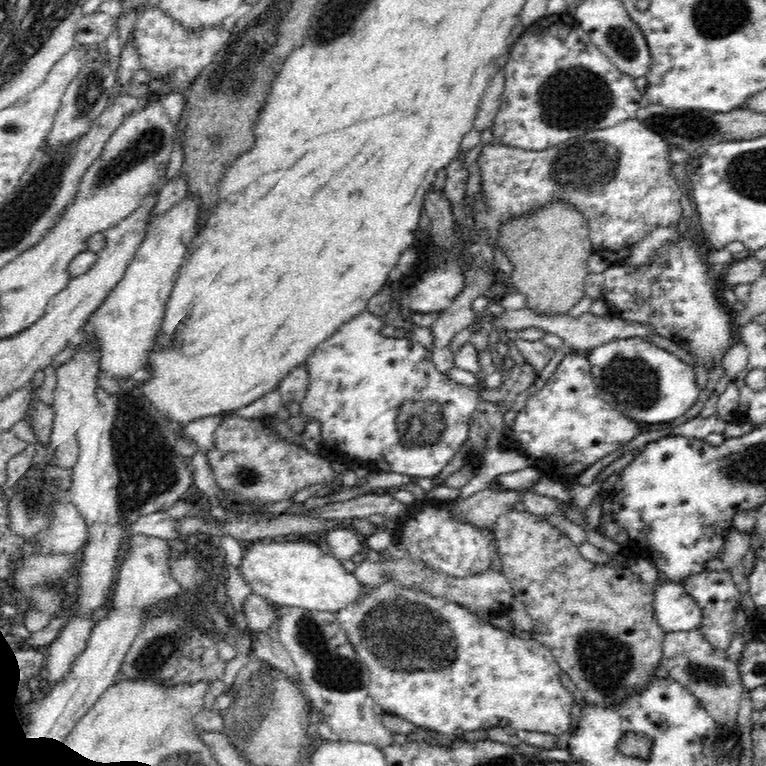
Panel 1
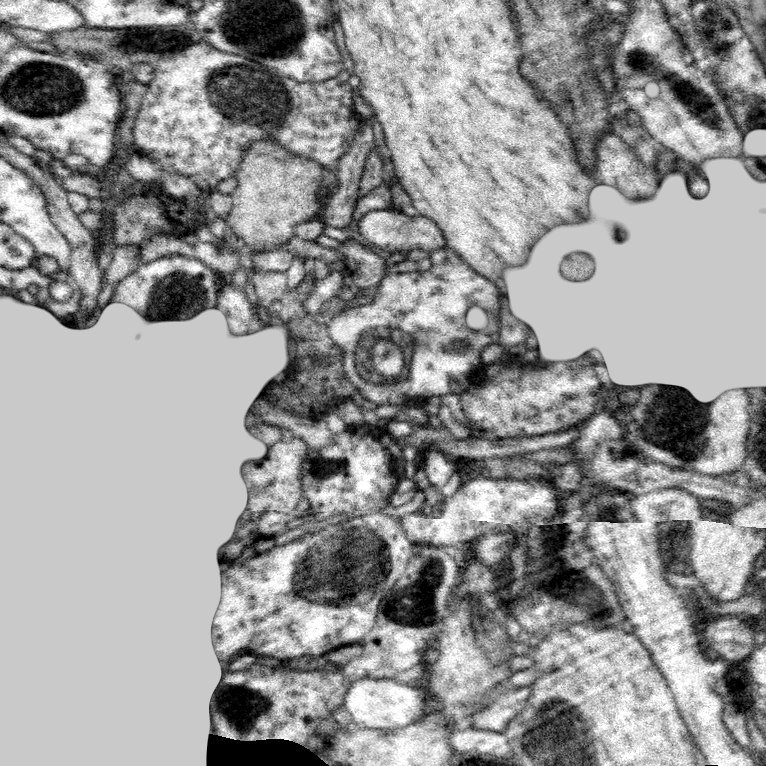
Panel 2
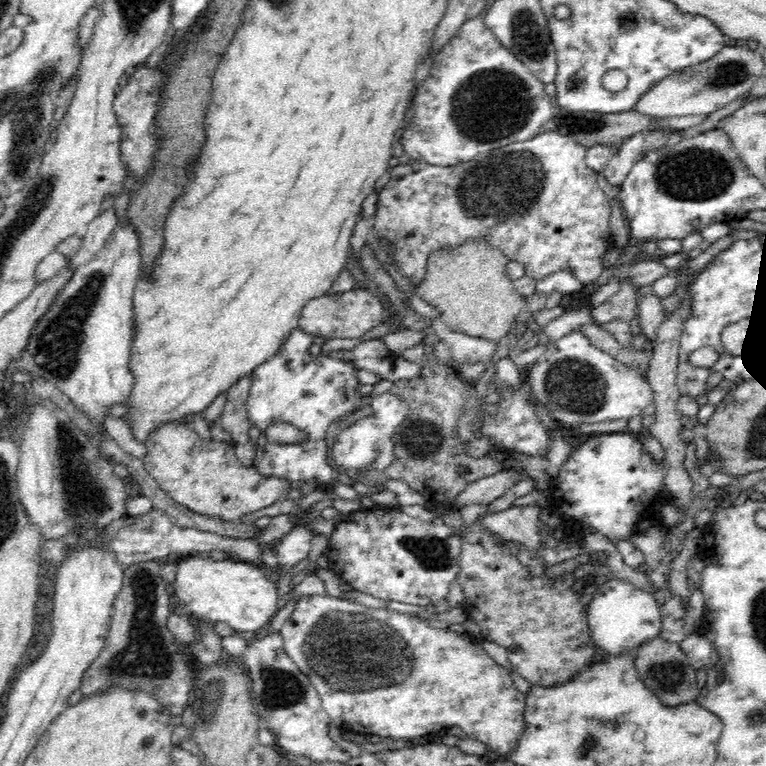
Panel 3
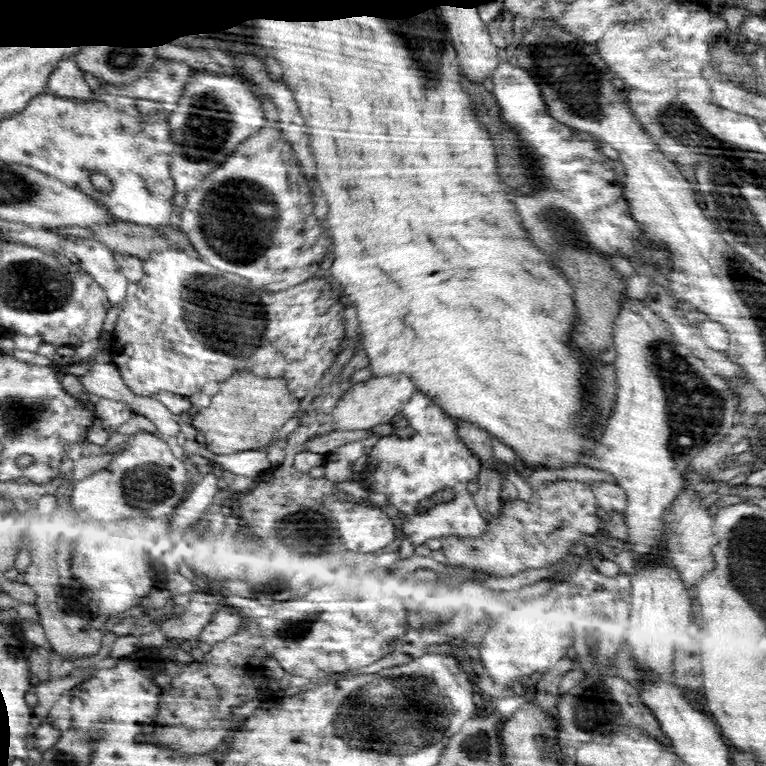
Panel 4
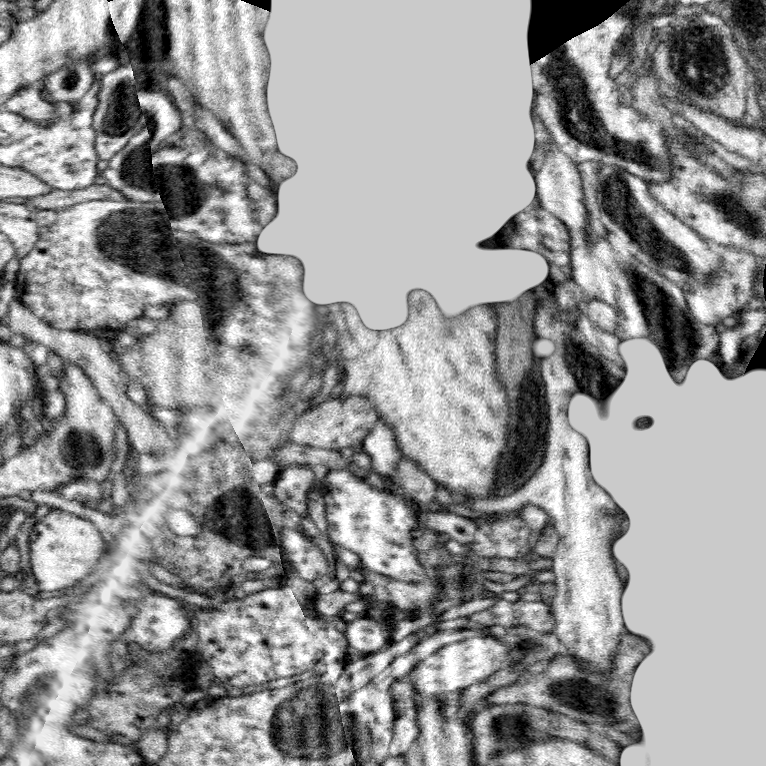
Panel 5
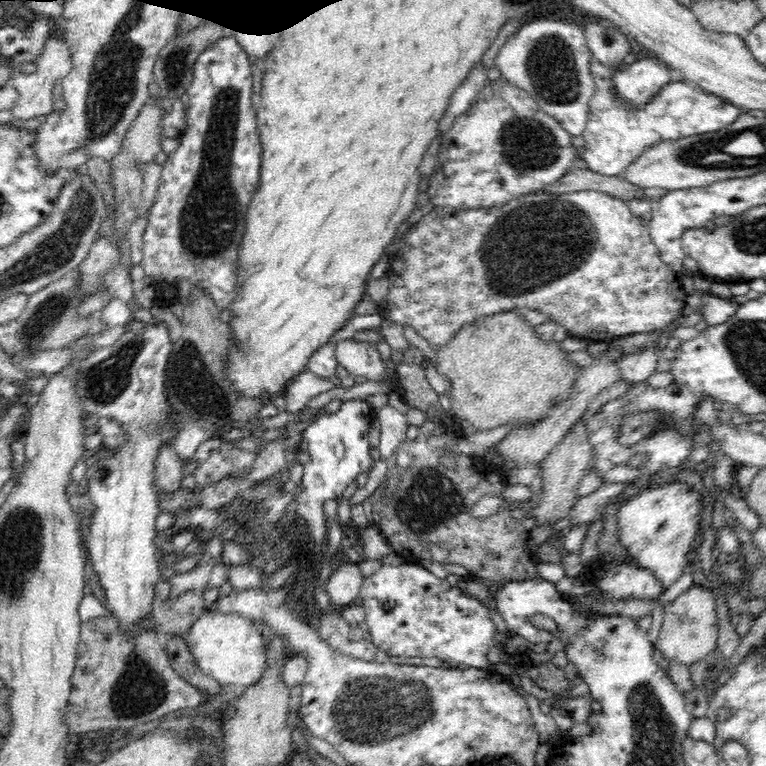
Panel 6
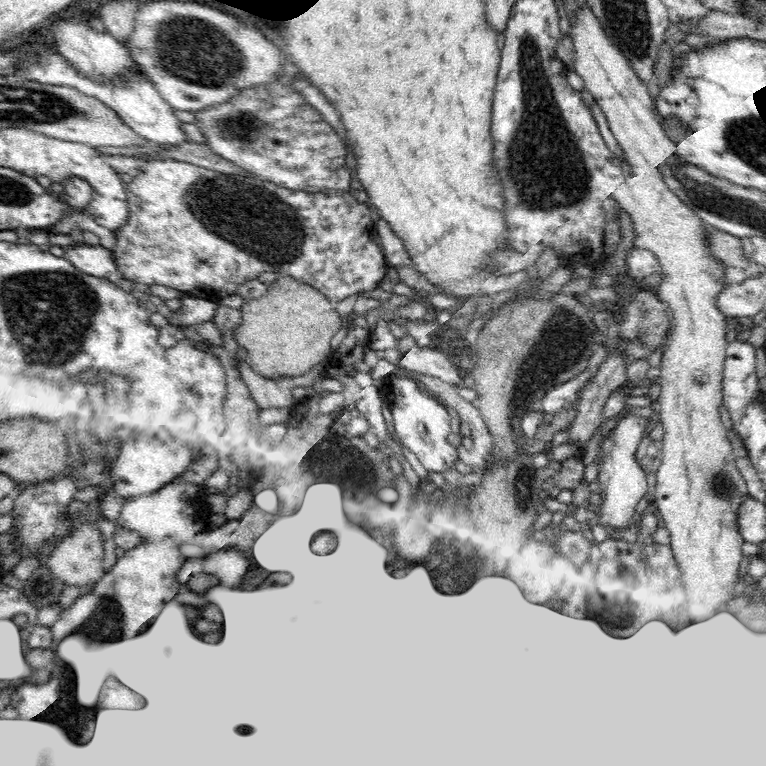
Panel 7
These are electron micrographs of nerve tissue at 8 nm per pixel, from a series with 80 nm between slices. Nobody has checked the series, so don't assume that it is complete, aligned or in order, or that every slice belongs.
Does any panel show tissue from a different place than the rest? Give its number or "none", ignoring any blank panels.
none

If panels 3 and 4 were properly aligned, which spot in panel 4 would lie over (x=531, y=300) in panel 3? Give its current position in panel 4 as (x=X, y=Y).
(x=189, y=413)

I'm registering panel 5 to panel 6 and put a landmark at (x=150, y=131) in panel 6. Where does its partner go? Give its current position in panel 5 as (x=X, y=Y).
(x=539, y=146)

